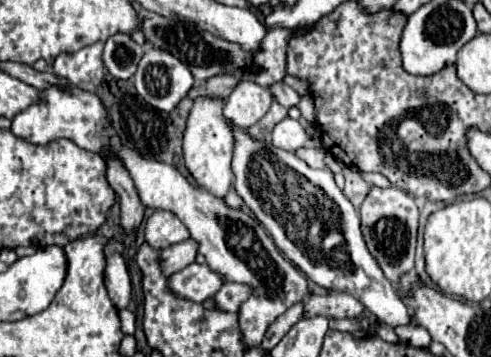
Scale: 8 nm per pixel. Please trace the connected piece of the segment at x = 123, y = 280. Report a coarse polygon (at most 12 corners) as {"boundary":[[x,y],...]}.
{"boundary":[[118,239],[104,247],[104,279],[116,309],[130,303],[130,277]]}

